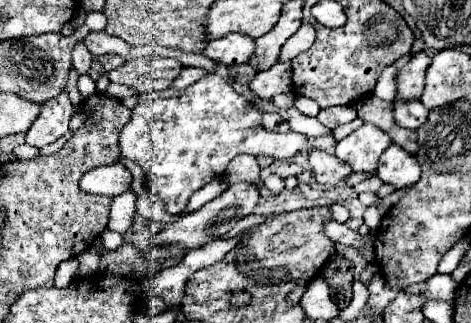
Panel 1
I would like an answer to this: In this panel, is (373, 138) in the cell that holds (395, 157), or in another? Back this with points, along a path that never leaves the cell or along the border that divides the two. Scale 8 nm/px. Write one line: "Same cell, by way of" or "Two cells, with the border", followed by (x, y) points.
Two cells, with the border (375, 174), (376, 169), (379, 166), (379, 158), (381, 157), (381, 154), (383, 154), (383, 152), (385, 152), (385, 150), (392, 143)

